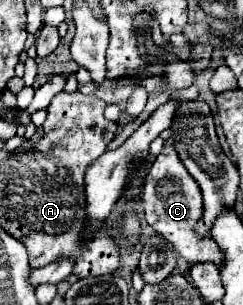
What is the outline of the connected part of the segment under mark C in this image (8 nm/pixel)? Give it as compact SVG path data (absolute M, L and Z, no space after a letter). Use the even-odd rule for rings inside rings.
M163 146L161 154L155 158L145 176L143 208L147 224L153 226L153 230L161 234L167 242L171 242L179 256L185 258L189 264L213 262L217 268L223 268L223 252L219 244L211 236L201 238L195 232L195 224L203 216L203 194L197 182L185 170L185 166L179 162L179 156L175 154L173 146Z

